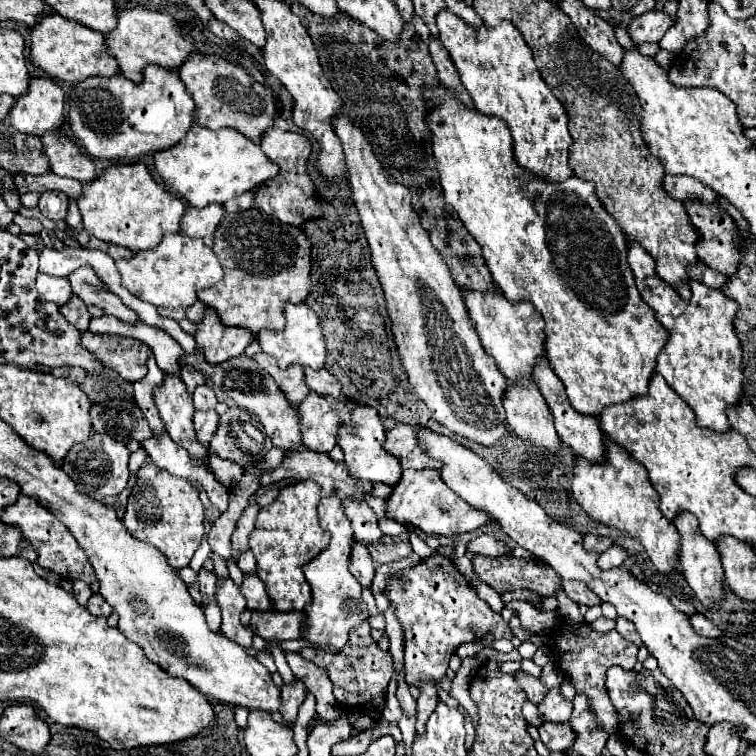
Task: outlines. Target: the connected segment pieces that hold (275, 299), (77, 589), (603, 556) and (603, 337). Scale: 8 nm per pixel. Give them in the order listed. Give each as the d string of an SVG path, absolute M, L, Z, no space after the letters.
M246 209L240 213L228 213L220 221L216 233L214 233L214 253L218 261L224 267L224 279L216 283L210 289L198 291L198 299L214 309L222 321L222 325L228 327L244 327L254 333L260 329L282 329L282 305L284 303L302 303L310 289L310 241L304 235L302 229L284 225L282 221L258 211L258 209Z
M72 581L72 591L74 591L74 597L78 599L78 603L80 603L82 607L86 607L86 603L88 603L88 599L90 599L90 595L92 595L90 585L84 583L84 581Z
M608 547L604 553L600 553L598 557L598 567L600 569L614 569L614 567L620 567L622 561L626 559L626 551L622 547Z
M438 85L434 91L426 91L426 97L432 101L432 109L430 109L430 115L428 115L428 127L432 131L432 149L434 149L434 155L436 155L436 161L438 161L438 173L440 173L440 185L444 189L444 199L446 199L448 205L454 207L454 211L458 213L458 217L462 219L466 229L472 233L476 243L482 247L482 255L486 259L486 265L490 267L492 279L498 285L498 289L502 291L502 295L512 303L530 301L542 313L542 317L546 321L548 363L554 369L554 373L562 379L572 407L578 413L598 417L604 411L604 407L610 407L610 405L616 405L616 403L626 403L634 397L646 395L648 383L650 383L654 367L656 367L656 357L658 357L660 349L666 345L666 341L670 339L670 335L656 321L654 311L640 299L640 293L638 293L636 283L634 283L632 269L630 269L628 259L626 259L628 257L626 235L620 231L618 223L614 223L614 219L608 215L608 211L602 207L602 203L598 203L598 199L594 195L594 185L586 183L578 177L570 177L564 183L544 183L544 179L540 179L540 177L536 177L536 175L532 175L532 173L528 173L528 171L524 171L522 167L516 165L516 161L512 157L512 137L510 137L506 123L502 123L502 119L482 115L476 109L466 109L454 95L444 91L442 85Z

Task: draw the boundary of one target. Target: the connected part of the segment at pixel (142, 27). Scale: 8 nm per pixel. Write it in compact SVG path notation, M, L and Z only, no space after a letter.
M134 7L118 11L116 19L116 29L104 35L104 47L106 53L118 61L120 73L130 81L142 81L142 69L148 63L158 63L166 69L178 69L184 59L194 51L192 37L168 13Z

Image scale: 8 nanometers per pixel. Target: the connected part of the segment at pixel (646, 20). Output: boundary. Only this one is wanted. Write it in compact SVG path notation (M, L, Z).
M648 11L646 15L634 17L628 25L630 39L640 45L648 41L660 41L662 35L672 27L672 19L662 11Z

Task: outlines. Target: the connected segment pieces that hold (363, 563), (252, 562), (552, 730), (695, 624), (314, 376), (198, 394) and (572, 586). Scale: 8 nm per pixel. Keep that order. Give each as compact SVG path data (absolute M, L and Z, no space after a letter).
M354 541L350 553L350 573L360 581L362 587L370 587L374 577L374 561L366 549L366 545Z
M246 549L246 551L242 551L240 555L238 555L238 567L246 573L246 571L256 571L256 559L254 559L254 555L252 555L252 551L250 549Z
M542 723L538 727L542 743L548 747L550 753L566 751L570 743L574 743L574 731L570 731L568 723Z
M700 613L691 616L690 623L694 631L698 633L698 635L702 635L702 637L718 637L718 635L720 635L718 627L714 627L714 623L712 623L710 619L706 619L704 615L700 615Z
M304 367L304 375L306 375L306 385L310 391L322 395L322 397L334 397L338 399L342 395L342 387L338 383L338 379L328 373L326 369L310 369L310 367Z
M200 385L196 387L196 391L192 393L192 399L194 399L194 409L196 411L208 411L208 409L214 409L216 407L216 397L214 397L214 391L206 385Z
M564 581L562 583L562 589L568 593L568 597L576 603L582 603L582 605L600 605L602 601L598 599L598 595L594 595L584 583L570 583L570 581Z

